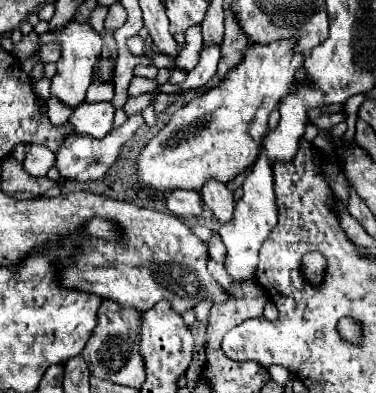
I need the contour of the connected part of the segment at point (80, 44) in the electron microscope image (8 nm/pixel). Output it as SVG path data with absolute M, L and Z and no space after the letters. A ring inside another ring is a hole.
M70 20L70 24L66 24L64 28L58 28L56 32L46 32L46 34L42 34L42 38L44 38L44 42L54 42L54 44L60 44L60 48L62 48L60 60L56 62L58 72L56 72L56 76L52 78L52 88L50 88L50 92L52 92L54 96L58 96L64 104L80 106L80 104L84 102L86 88L88 88L90 82L92 82L94 66L96 66L96 62L100 60L102 36L100 36L96 30L92 30L90 24L82 24L82 22Z

